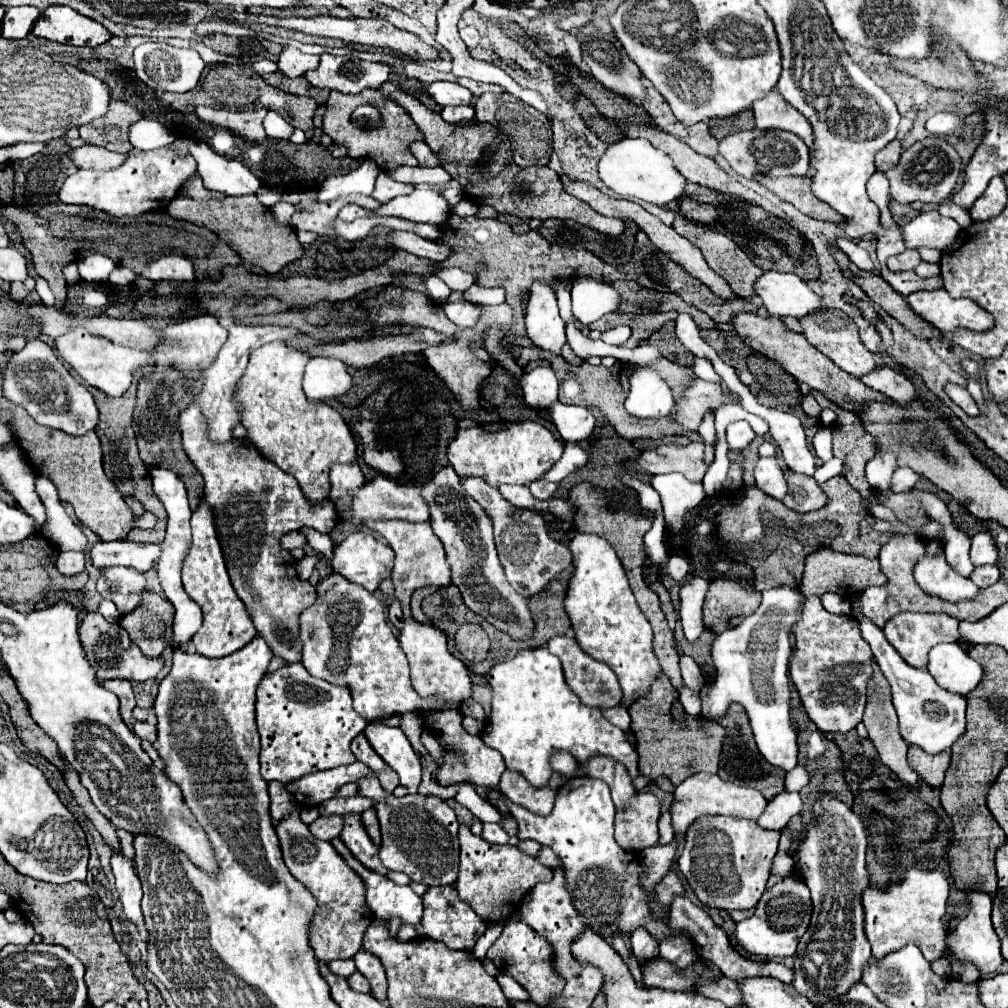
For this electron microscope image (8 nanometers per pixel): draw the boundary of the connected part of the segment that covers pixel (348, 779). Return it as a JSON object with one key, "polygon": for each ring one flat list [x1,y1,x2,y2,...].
{"polygon":[[356,760,352,765,336,767,330,771,316,771,312,775,306,775,300,781,286,784,286,790,295,795,298,803,303,800,303,804,305,804,308,799,308,803,311,803,312,807,316,806,316,803,322,803,322,801,334,797,334,791,338,787,342,787,344,783,354,783,356,779,361,779,366,775,376,777,376,773,369,767]]}

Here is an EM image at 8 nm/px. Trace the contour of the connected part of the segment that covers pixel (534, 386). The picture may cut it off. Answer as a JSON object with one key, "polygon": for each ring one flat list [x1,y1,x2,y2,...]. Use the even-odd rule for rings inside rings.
{"polygon":[[536,367,522,377,524,399,530,407,550,407,558,401,558,379,550,367]]}

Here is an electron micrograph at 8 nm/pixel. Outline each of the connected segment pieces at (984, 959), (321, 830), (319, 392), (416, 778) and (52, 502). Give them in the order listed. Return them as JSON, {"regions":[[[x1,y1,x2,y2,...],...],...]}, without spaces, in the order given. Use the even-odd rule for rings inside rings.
{"regions":[[[972,891,968,893,968,899,970,899,970,913,958,923,958,927,954,931,950,931,946,935,946,941,948,941,948,951,962,963,974,963,978,967,978,971,982,975,988,975,988,973,996,973,1004,959,1000,955,1000,939,998,935,994,933,994,927,990,923,990,909,992,909,992,899,990,895,986,893,980,893,980,891]],[[332,815,332,817,318,817,314,823,310,823,310,831,312,835,330,841,334,837,340,837,344,829,344,819,342,815]],[[310,357,304,371,304,393,310,401,328,401,352,389,352,375,338,359]],[[370,723,364,729,368,741,374,741,378,755,400,775,400,785,408,787,410,793,416,793,422,781,422,763,410,741,398,727,384,723]],[[36,477,36,491,46,507,46,523,42,525,42,535,54,541,62,551,84,551,88,547,88,541,78,525,68,517,64,511,56,487,46,477]]]}

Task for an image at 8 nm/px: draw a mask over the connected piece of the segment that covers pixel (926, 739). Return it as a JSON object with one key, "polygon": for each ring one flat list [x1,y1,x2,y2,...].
{"polygon":[[852,611,852,613,860,621,860,631,864,639,870,643,878,667,882,669,884,677,892,687,892,701,894,701,898,721,900,721,900,731,902,731,900,735,910,745,918,745,930,755,948,751,954,745,954,741,966,731,966,699,938,687,938,683,926,669,916,669,908,665,900,657,900,653,896,653,896,649,886,641,882,629,878,629,872,621,864,619,864,615,860,615,858,611]]}

